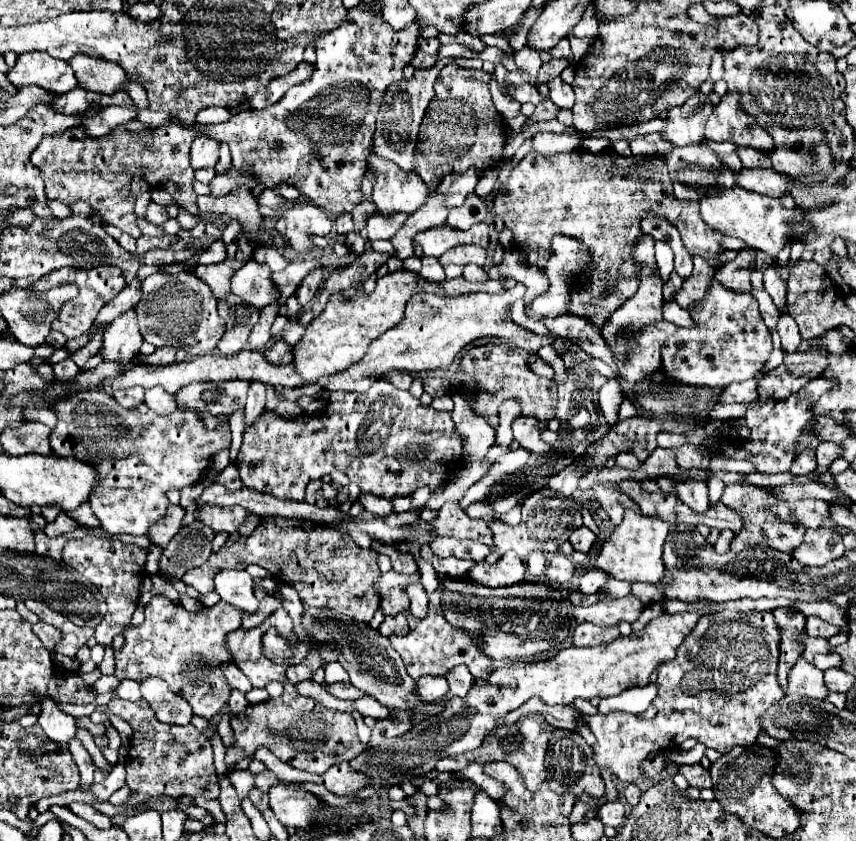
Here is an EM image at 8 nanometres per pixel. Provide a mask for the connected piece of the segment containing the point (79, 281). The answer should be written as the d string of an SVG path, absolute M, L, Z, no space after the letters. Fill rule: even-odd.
M97 266L97 268L93 268L93 270L63 268L63 270L59 270L59 272L55 272L55 274L49 274L47 278L41 278L35 286L31 286L31 290L35 290L35 292L45 292L45 290L53 288L53 286L59 284L59 282L75 282L75 284L79 286L79 290L81 290L81 292L79 292L79 298L75 298L75 302L67 302L67 306L63 306L59 318L51 324L53 330L63 332L67 338L77 338L77 336L81 336L83 332L87 332L87 330L93 326L93 322L95 322L97 312L99 312L107 302L111 302L111 300L125 288L125 284L127 284L125 278L123 278L123 274L121 274L121 270L115 268L115 266Z

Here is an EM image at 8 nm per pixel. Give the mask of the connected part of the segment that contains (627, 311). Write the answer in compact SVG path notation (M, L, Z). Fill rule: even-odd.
M643 236L641 242L635 246L635 250L633 250L633 260L635 260L635 262L643 262L643 274L641 274L641 280L639 280L639 290L637 290L637 294L635 294L633 298L629 298L619 310L615 310L615 312L611 314L609 322L607 322L607 324L603 326L603 330L601 330L601 334L603 334L605 342L607 342L607 346L611 348L611 352L617 356L617 360L619 360L621 364L627 362L629 350L631 350L631 346L629 346L627 342L623 342L621 336L623 336L623 334L635 336L635 334L639 334L645 326L653 326L653 324L657 324L657 322L663 320L663 294L661 294L663 282L661 282L661 278L659 278L659 272L655 270L655 250L653 250L653 246L655 246L655 240L653 240L651 236Z

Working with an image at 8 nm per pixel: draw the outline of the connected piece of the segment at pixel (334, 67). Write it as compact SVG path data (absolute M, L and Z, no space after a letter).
M361 2L359 6L351 8L351 10L347 12L345 20L339 24L339 28L335 28L333 32L327 32L327 34L323 34L323 38L315 40L315 42L321 42L321 44L327 42L327 58L319 58L319 46L315 46L315 48L317 48L317 60L315 60L317 70L315 70L315 74L311 76L311 80L293 86L279 102L275 102L275 104L271 104L271 106L263 108L263 110L253 110L253 108L251 108L251 110L243 110L243 112L235 114L229 122L205 126L205 134L207 134L207 136L211 136L211 138L215 138L215 140L219 140L219 142L229 144L229 148L231 148L231 158L233 158L233 166L235 166L237 170L243 170L243 168L247 168L247 166L253 168L253 170L255 170L255 176L257 176L261 182L265 182L267 188L273 188L273 186L279 184L279 182L287 182L287 184L297 186L297 190L299 190L303 196L307 196L313 204L325 208L331 218L337 218L337 214L343 212L343 210L351 212L351 210L361 202L361 198L363 198L363 196L361 196L361 180L363 180L363 176L365 176L367 156L369 156L369 150L371 150L371 146L373 146L373 132L375 132L375 116L377 116L377 110L379 110L379 106L381 106L381 102L383 102L383 94L387 92L387 88L389 88L391 84L397 84L397 82L405 80L403 70L405 70L405 66L409 66L411 60L417 56L419 38L421 38L421 30L423 30L423 24L421 24L417 18L415 18L413 22L409 22L405 28L395 30L391 24L387 24L387 22L373 10L371 4L373 4L373 2Z

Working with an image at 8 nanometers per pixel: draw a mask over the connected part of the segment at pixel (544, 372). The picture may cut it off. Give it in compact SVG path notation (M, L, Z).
M531 352L529 356L527 356L527 364L529 364L529 368L537 374L537 376L543 376L543 378L554 378L554 370L547 362L543 361L539 358L539 354L535 354L535 352Z

